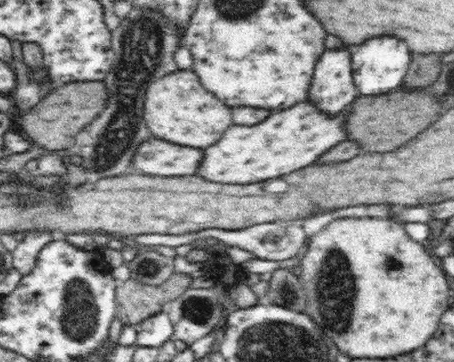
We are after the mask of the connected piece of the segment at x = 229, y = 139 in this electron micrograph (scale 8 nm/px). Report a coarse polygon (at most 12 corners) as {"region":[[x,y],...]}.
{"region":[[311,104],[233,124],[197,176],[253,184],[343,142],[347,112]]}

